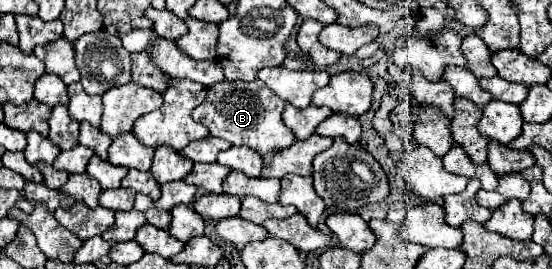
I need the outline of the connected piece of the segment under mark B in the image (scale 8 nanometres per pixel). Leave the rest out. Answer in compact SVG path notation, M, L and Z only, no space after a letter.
M261 80L253 82L219 82L207 88L207 96L201 106L193 110L193 120L209 128L211 136L223 138L233 146L249 146L259 154L289 148L295 142L293 132L283 124L281 114L287 102L269 90Z

